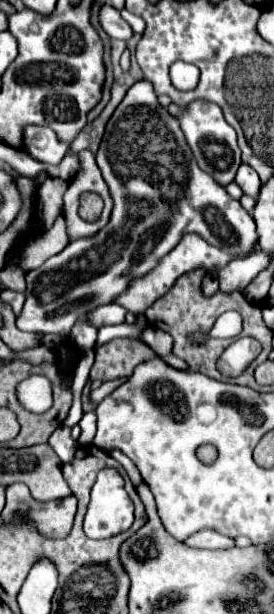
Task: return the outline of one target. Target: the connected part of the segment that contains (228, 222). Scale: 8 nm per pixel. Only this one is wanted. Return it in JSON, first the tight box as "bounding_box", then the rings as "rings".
{"bounding_box":[16,79,258,333],"rings":[[[146,79],[134,83],[112,113],[96,153],[96,163],[114,199],[112,219],[94,237],[72,241],[64,251],[50,257],[42,267],[26,273],[26,303],[16,319],[16,327],[20,331],[68,333],[82,315],[82,309],[76,305],[114,303],[114,297],[124,293],[134,279],[150,273],[186,233],[198,233],[210,245],[216,245],[232,255],[248,255],[258,247],[258,233],[252,215],[248,215],[238,201],[230,199],[224,187],[220,187],[208,173],[198,169],[178,121],[158,103],[156,93]]]}

